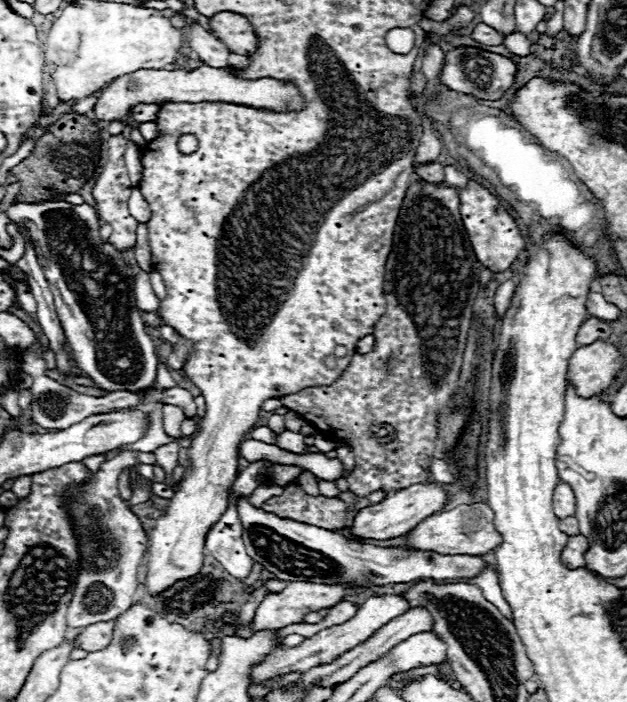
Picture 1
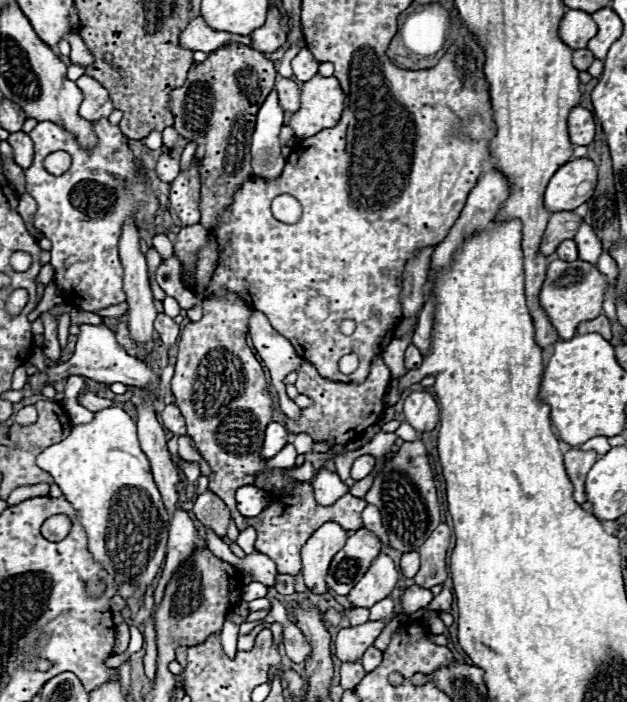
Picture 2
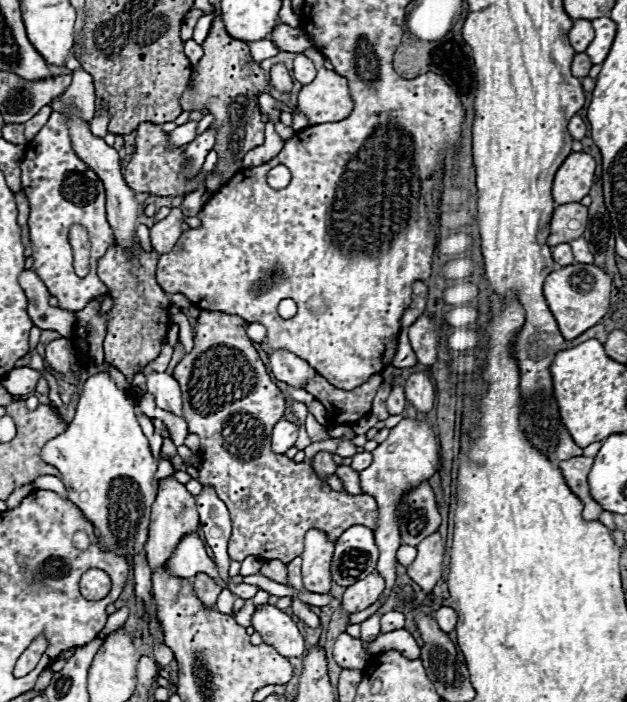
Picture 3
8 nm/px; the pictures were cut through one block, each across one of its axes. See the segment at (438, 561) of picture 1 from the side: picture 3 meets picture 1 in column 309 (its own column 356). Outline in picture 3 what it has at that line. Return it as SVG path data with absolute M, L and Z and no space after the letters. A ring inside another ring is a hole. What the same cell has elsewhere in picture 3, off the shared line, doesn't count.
M354 524L336 540L332 558L332 580L340 586L350 586L362 576L374 572L378 562L378 548L370 528Z

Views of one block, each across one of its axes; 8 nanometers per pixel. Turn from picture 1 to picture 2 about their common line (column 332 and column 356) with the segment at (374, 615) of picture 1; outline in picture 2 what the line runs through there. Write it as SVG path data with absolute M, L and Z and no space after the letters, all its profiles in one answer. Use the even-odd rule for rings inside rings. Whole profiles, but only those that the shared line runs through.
M390 618L386 620L374 620L360 626L342 628L336 636L336 656L340 660L360 660L362 654L374 644L374 640L380 636L380 632L388 626Z

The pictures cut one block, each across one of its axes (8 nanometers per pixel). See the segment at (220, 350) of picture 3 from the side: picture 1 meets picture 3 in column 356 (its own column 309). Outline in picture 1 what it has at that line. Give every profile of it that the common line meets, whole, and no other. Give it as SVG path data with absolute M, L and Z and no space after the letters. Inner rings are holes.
M286 486L280 496L272 496L262 504L264 510L284 518L300 520L304 524L316 524L318 528L344 528L348 504L340 498L310 496L302 488Z

